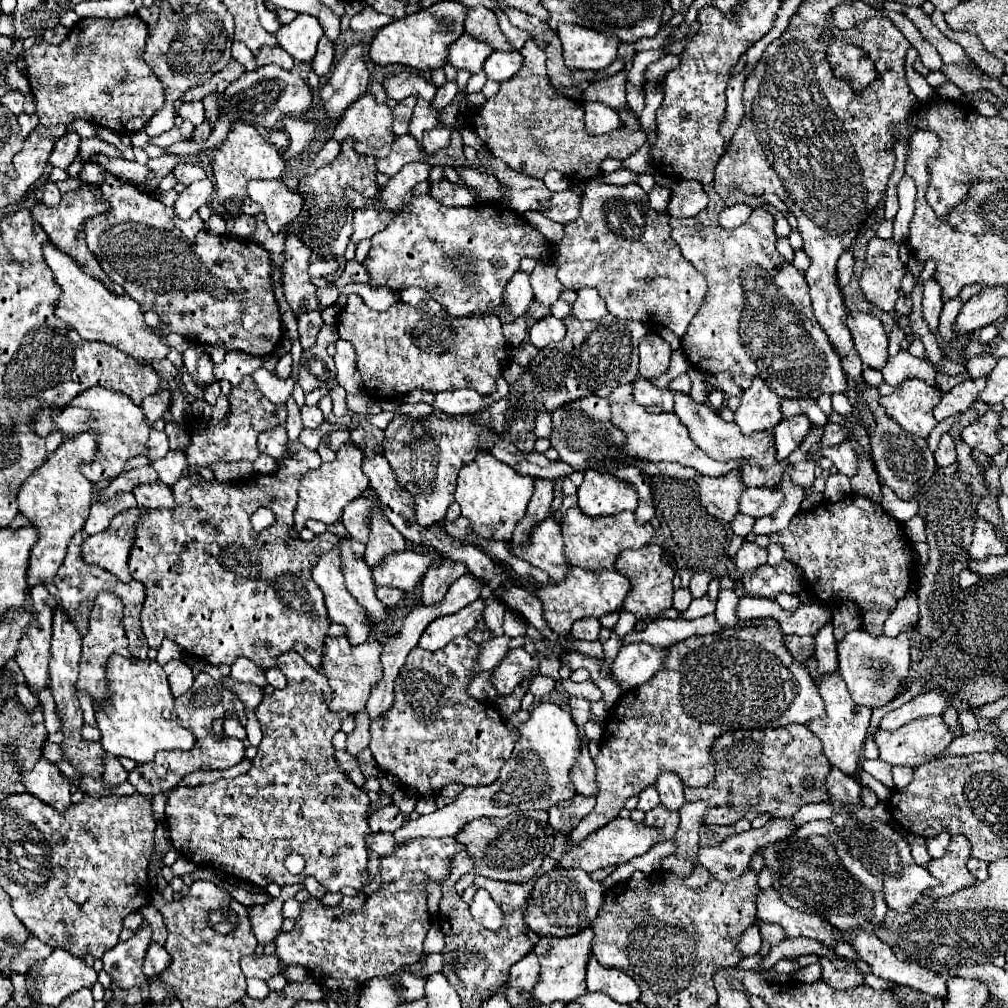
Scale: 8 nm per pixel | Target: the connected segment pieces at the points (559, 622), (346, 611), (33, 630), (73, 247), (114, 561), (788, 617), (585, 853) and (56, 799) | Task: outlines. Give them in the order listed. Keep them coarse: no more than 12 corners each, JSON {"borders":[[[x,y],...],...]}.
{"borders":[[[573,567],[537,587],[545,621],[569,633],[577,619],[619,613],[629,579]],[[341,545],[321,555],[311,575],[329,619],[365,643],[369,621],[345,587]],[[43,585],[29,595],[37,619],[15,659],[35,695],[49,687],[53,607]],[[99,185],[35,203],[35,223],[61,253],[113,291],[87,249],[85,221],[111,211]],[[141,507],[117,513],[83,541],[83,559],[129,583]],[[769,605],[783,633],[815,635],[831,617],[823,605],[783,611]],[[617,817],[583,845],[565,843],[559,867],[587,873],[645,855],[659,827]],[[47,757],[23,785],[31,795],[63,811],[71,803],[69,779]]]}

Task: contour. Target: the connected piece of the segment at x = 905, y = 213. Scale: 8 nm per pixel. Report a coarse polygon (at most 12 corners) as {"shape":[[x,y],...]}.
{"shape":[[903,177],[893,239],[905,241],[915,211],[915,183]]}

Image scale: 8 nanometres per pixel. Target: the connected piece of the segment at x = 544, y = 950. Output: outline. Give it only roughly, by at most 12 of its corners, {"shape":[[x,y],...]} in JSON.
{"shape":[[593,929],[541,937],[533,997],[573,1003],[587,993]]}

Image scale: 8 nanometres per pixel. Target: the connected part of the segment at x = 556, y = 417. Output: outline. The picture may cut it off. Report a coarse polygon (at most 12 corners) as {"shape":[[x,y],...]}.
{"shape":[[589,395],[551,413],[551,447],[575,471],[635,485],[643,525],[655,515],[651,477],[623,465],[625,433],[607,399]]}

